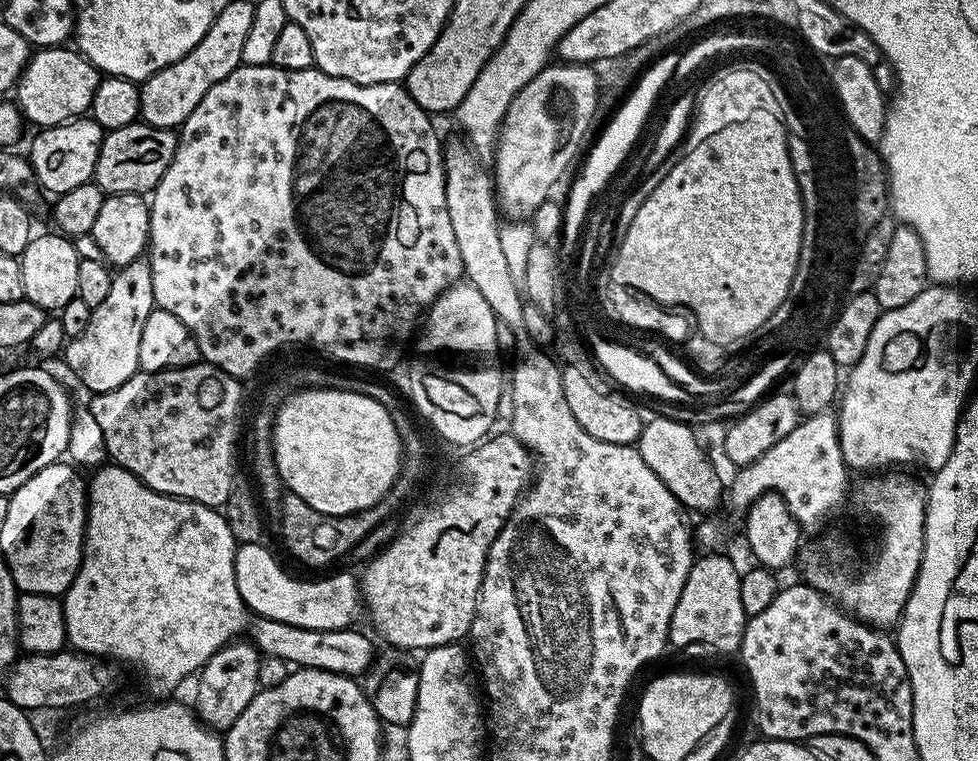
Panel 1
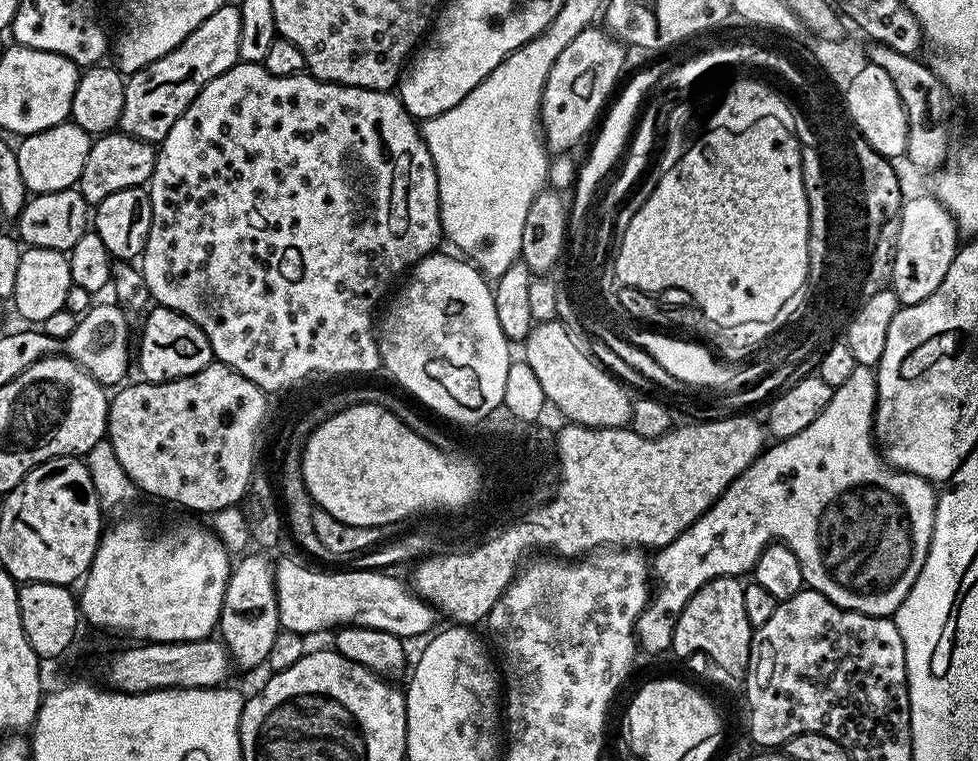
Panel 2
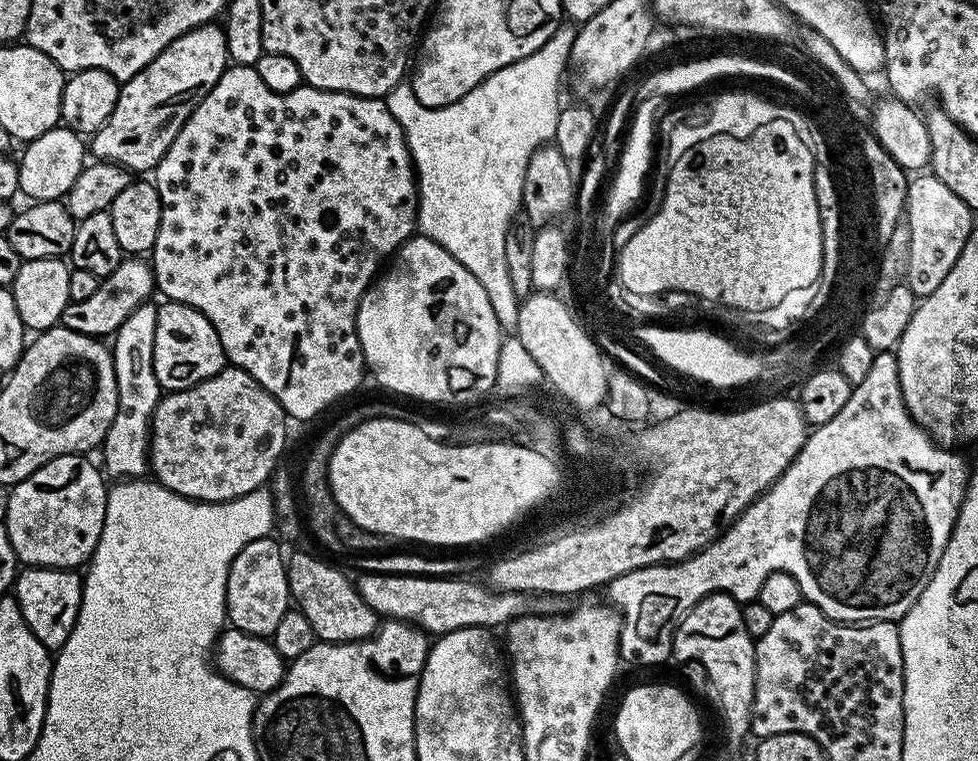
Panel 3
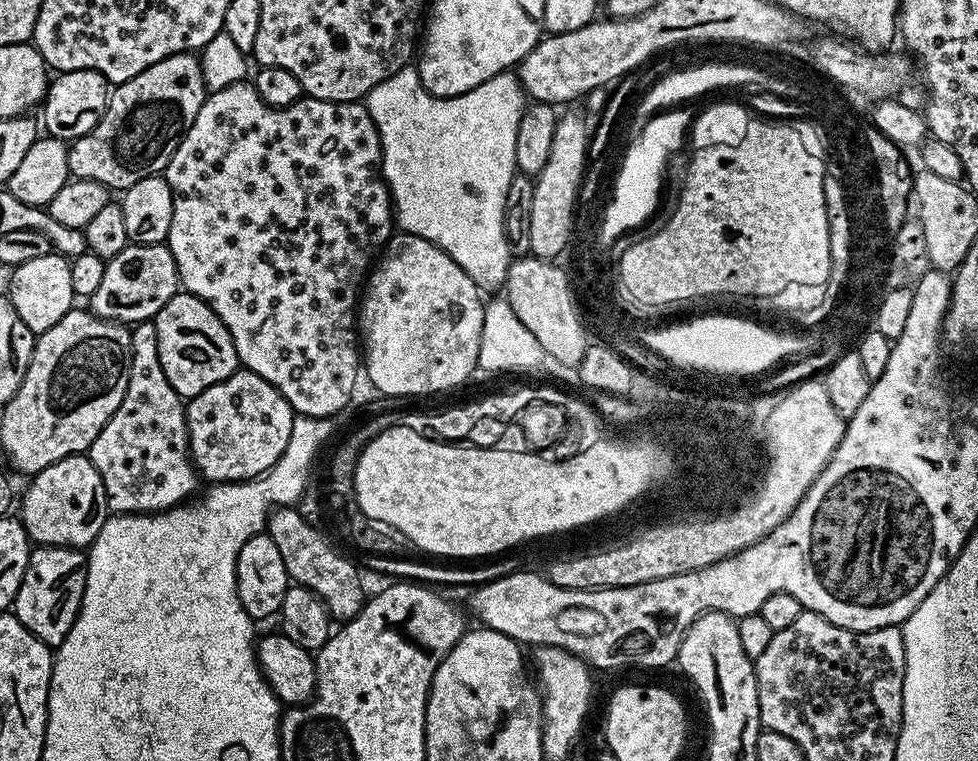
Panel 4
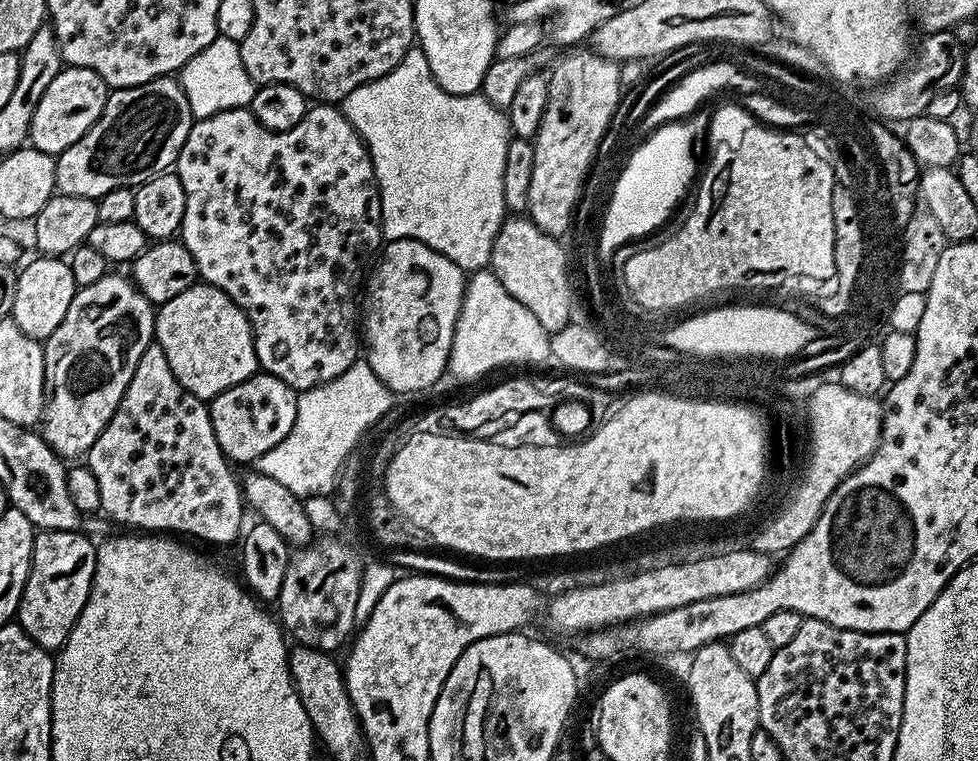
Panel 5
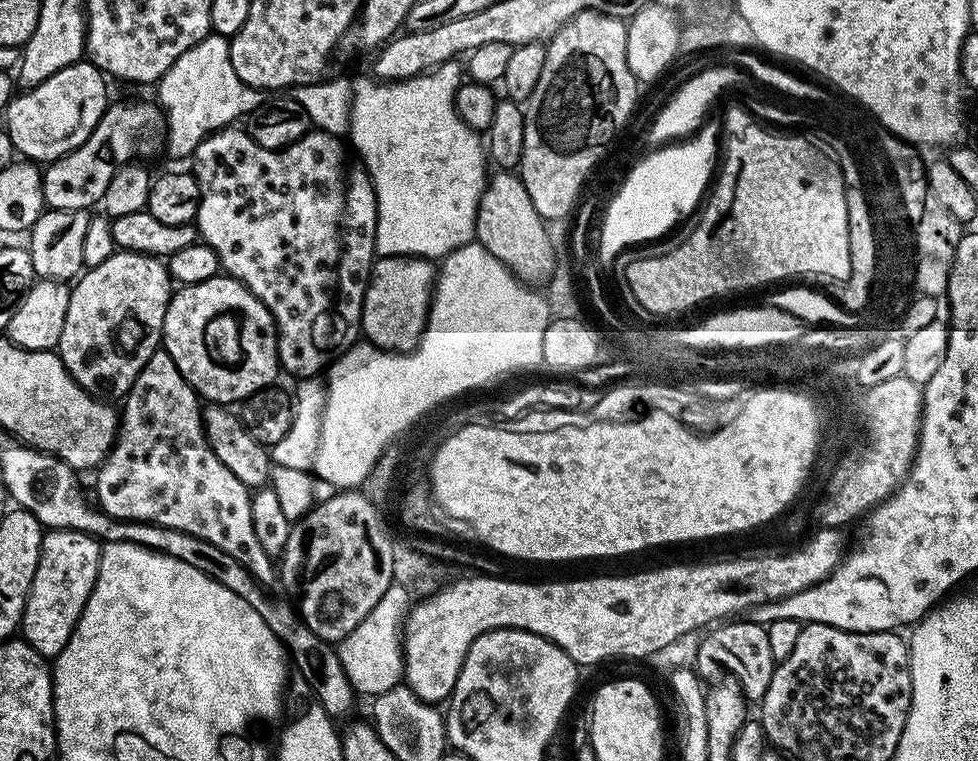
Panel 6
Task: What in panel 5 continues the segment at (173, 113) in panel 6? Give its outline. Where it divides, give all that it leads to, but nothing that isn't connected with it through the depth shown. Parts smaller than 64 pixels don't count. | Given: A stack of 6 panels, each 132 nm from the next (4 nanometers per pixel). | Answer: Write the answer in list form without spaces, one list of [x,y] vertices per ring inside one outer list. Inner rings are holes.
[[[221,36],[181,68],[180,81],[195,119],[213,116],[222,110],[249,107],[258,87],[242,65],[239,43]]]

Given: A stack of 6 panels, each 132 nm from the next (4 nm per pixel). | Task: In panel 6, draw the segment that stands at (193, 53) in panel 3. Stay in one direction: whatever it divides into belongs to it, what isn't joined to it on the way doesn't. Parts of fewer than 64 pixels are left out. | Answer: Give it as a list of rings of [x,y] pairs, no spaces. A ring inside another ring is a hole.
[[[136,100],[133,104],[109,103],[88,140],[43,169],[45,205],[58,210],[95,209],[106,194],[106,186],[110,186],[110,178],[114,178],[123,164],[144,158],[140,156],[163,153],[167,138],[168,120],[159,103],[151,104],[148,100]]]

